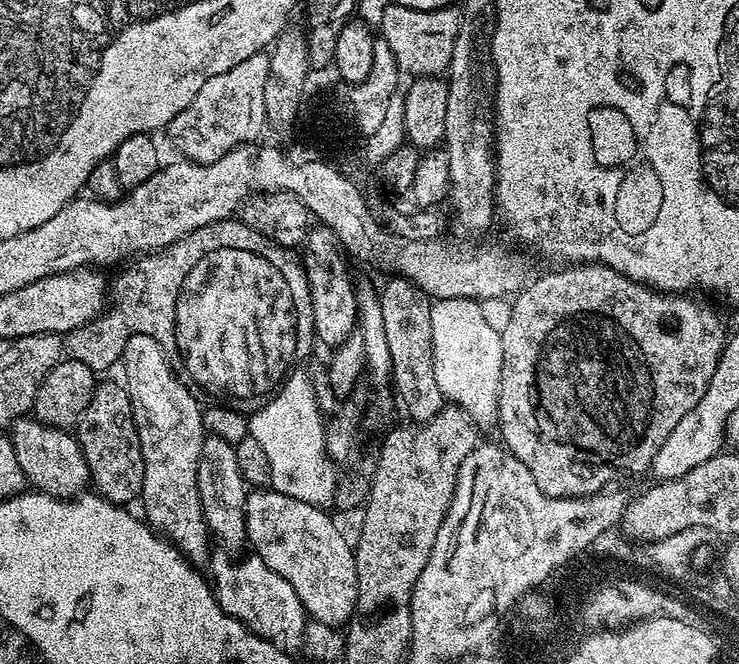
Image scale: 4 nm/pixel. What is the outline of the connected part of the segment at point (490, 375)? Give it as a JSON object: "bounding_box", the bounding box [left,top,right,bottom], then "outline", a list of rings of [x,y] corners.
{"bounding_box":[430,300,504,430],"outline":[[[436,300],[430,310],[433,330],[434,378],[449,405],[461,408],[484,430],[497,423],[500,414],[500,383],[504,354],[500,341],[501,329],[488,321],[481,305],[475,300]]]}

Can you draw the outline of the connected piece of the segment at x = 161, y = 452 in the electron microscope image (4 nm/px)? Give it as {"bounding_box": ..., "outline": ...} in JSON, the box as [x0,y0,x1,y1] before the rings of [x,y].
{"bounding_box":[122,334,210,565],"outline":[[[146,334],[129,338],[124,347],[123,364],[122,384],[128,390],[132,421],[138,430],[144,463],[140,491],[143,515],[147,523],[173,544],[189,564],[207,565],[210,560],[210,533],[198,498],[198,462],[206,435],[202,404],[192,397],[193,389],[176,377],[179,376],[177,369],[170,366],[162,346],[158,346],[154,338]]]}

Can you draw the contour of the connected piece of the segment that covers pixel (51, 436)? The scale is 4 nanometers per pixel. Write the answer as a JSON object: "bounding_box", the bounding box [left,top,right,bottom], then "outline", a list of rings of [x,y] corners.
{"bounding_box":[10,418,89,500],"outline":[[[25,418],[11,425],[10,441],[18,466],[35,491],[55,496],[57,500],[71,500],[87,489],[84,487],[89,487],[88,463],[80,449],[79,440],[71,431],[50,428],[35,418]]]}

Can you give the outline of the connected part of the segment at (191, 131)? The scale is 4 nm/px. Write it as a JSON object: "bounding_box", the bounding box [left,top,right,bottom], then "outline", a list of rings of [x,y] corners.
{"bounding_box":[166,51,270,164],"outline":[[[267,51],[256,52],[246,62],[238,62],[238,66],[226,70],[226,74],[210,78],[202,86],[202,90],[194,94],[192,101],[170,121],[166,135],[172,139],[173,146],[184,155],[181,157],[185,161],[194,164],[213,164],[230,150],[259,141],[256,139],[266,132],[266,82],[270,74],[268,58]]]}

